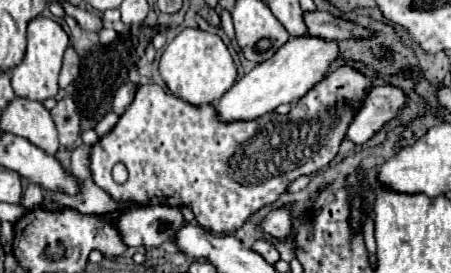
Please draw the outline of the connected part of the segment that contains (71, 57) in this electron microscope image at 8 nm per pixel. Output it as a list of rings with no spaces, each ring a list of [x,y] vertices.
[[[68,46],[66,54],[64,54],[64,62],[62,62],[62,72],[60,72],[60,88],[62,90],[76,80],[78,66],[80,66],[78,54],[76,54],[76,50],[72,46]]]

